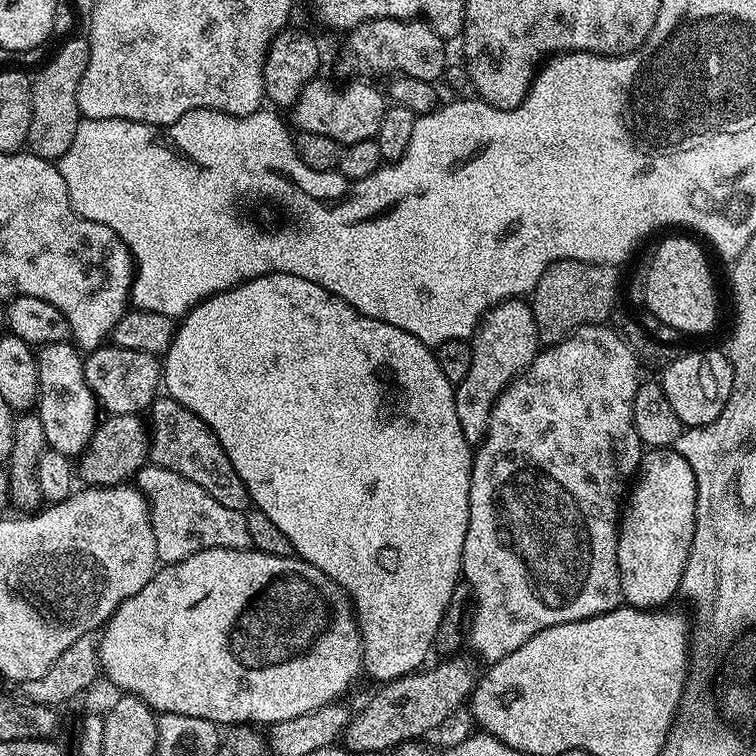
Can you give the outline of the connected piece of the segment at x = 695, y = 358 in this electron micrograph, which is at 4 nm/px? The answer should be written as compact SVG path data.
M723 351L688 352L677 355L669 368L663 369L659 384L663 386L674 414L678 414L684 428L700 428L703 424L714 422L722 414L732 389L732 361Z

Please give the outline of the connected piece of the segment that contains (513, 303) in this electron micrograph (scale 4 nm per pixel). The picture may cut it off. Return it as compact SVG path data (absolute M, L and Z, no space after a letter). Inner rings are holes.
M523 299L503 300L484 315L472 344L470 374L466 374L464 381L455 385L454 410L458 414L458 426L462 426L462 434L468 444L476 446L483 440L498 398L517 376L531 366L541 347L536 319Z

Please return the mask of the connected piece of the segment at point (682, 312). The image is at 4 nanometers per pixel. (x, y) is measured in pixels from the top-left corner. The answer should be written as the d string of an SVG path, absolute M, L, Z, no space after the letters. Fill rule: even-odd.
M680 234L684 236L668 236L660 245L656 248L656 253L652 256L652 261L648 264L648 273L644 276L644 303L643 307L653 312L662 320L666 322L667 326L672 326L674 330L678 330L681 334L687 334L688 332L692 336L696 336L699 332L708 332L716 324L716 284L712 281L712 268L708 265L708 256L691 240L693 237L688 234Z

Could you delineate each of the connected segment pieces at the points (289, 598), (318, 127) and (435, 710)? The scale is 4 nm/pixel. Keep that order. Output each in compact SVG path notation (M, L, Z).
M211 548L211 549L210 549L210 550L202 550L202 551L201 551L201 552L193 552L193 553L192 553L192 555L190 555L190 556L188 556L188 557L186 557L186 559L185 559L185 560L183 560L183 561L182 561L182 562L178 562L178 563L177 563L177 564L166 564L166 565L163 565L163 567L161 567L161 568L160 568L160 569L159 569L159 570L157 570L157 571L155 571L155 572L153 572L153 573L152 573L152 577L151 577L151 578L150 578L150 582L146 582L146 586L142 586L142 590L138 590L138 594L134 594L134 595L133 595L133 596L131 596L131 597L130 597L130 598L126 598L126 599L125 599L125 600L124 600L124 601L122 601L122 602L121 602L121 603L120 603L120 605L118 605L118 607L117 607L117 608L116 608L116 612L115 612L115 614L113 614L113 616L111 616L111 617L110 617L110 618L109 618L109 619L108 619L108 623L107 623L107 624L105 624L105 625L103 625L103 628L102 628L102 631L101 631L101 632L100 632L100 633L99 633L99 636L98 636L98 649L99 649L99 671L100 671L100 672L101 672L101 673L103 673L103 675L104 675L104 676L105 676L105 674L106 674L106 675L108 675L108 680L109 680L109 682L110 682L110 683L112 683L112 684L117 684L117 686L118 686L118 687L120 687L120 689L119 689L119 691L120 691L120 692L121 692L121 693L124 693L124 694L127 694L127 695L130 695L130 696L137 696L137 697L138 697L138 699L139 699L139 700L145 700L145 702L147 702L147 703L148 703L148 704L149 704L149 705L150 705L150 707L151 707L151 708L152 708L152 710L153 710L153 712L155 712L155 713L157 713L157 714L159 714L159 713L162 713L162 712L173 712L173 713L174 713L174 714L190 714L190 718L206 718L206 719L207 719L207 720L209 720L209 721L210 721L210 722L214 722L214 723L215 723L215 724L216 724L216 725L217 725L217 726L271 726L271 725L274 725L274 724L277 724L277 723L278 723L278 722L282 722L282 721L283 721L283 720L285 720L285 719L286 719L286 718L298 718L298 714L310 714L310 713L311 713L311 712L313 712L313 711L314 711L314 710L318 710L318 709L319 709L319 708L321 708L321 707L322 707L322 706L326 706L326 705L327 705L327 704L331 704L331 703L333 703L333 702L336 702L336 701L339 701L339 700L340 700L340 699L341 699L341 697L343 697L343 696L340 696L340 695L342 695L342 694L343 694L343 692L344 692L344 691L346 691L346 690L347 690L347 688L348 688L348 686L349 686L349 685L350 685L350 684L351 684L351 683L352 683L352 682L353 682L353 681L354 681L354 680L355 680L355 678L356 678L356 675L358 675L358 674L359 674L359 675L361 675L361 672L362 672L362 661L363 661L363 658L364 658L364 643L362 643L362 641L361 641L361 640L360 640L360 626L359 626L359 624L357 624L357 623L356 623L356 613L355 613L355 611L354 611L354 609L353 609L353 606L352 606L352 602L351 602L351 600L349 600L349 598L348 598L348 596L347 596L347 594L346 594L346 593L345 593L345 592L344 592L344 591L343 591L343 590L342 590L342 589L340 589L340 588L339 588L339 586L337 586L337 585L336 585L336 583L334 583L334 582L333 582L333 581L332 581L332 580L331 580L331 578L330 578L330 577L328 577L328 576L327 576L327 575L326 575L326 574L322 574L322 570L318 570L318 569L317 569L317 568L316 568L316 567L314 567L314 565L313 565L313 564L307 564L307 562L306 562L306 561L305 561L305 560L301 560L301 559L299 559L299 558L297 558L297 557L296 557L296 556L295 556L295 555L290 555L290 556L275 556L275 555L274 555L274 554L262 554L262 553L261 553L261 552L257 552L257 551L255 551L255 550L249 550L249 549L248 549L248 548Z
M317 78L304 87L290 109L291 123L297 124L300 132L326 134L326 138L334 138L342 146L349 146L363 140L375 140L378 126L382 126L386 96L372 84L363 84L356 80L345 88L335 88L328 80Z
M464 654L441 659L441 664L425 667L397 680L389 680L384 688L360 713L349 719L342 737L343 747L364 752L384 752L409 742L419 741L427 732L435 730L439 724L448 720L451 712L460 708L460 703L467 701L476 687L478 671Z

